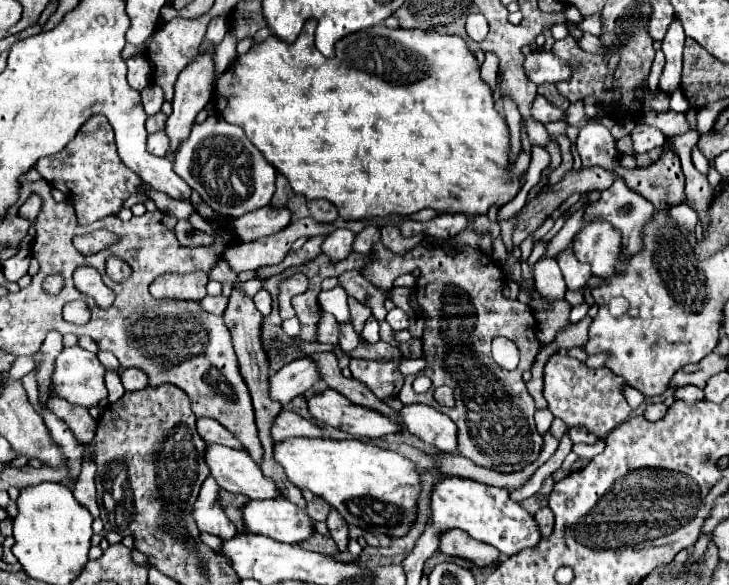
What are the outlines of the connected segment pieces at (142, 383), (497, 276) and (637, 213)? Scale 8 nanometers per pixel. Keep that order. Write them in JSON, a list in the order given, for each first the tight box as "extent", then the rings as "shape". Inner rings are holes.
[{"extent":[119,369,147,393],"shape":[[[125,369],[125,371],[119,373],[119,377],[121,377],[121,383],[123,383],[125,391],[129,391],[129,393],[131,391],[141,391],[141,389],[147,387],[147,377],[145,377],[143,371],[139,373],[139,369]]]},{"extent":[361,241,545,471],"shape":[[[377,241],[371,249],[371,263],[367,263],[367,267],[361,267],[361,273],[373,285],[383,287],[383,281],[395,281],[401,275],[401,273],[397,273],[395,277],[387,279],[385,265],[407,265],[407,271],[401,271],[401,273],[411,273],[411,265],[415,269],[419,269],[415,297],[417,297],[417,303],[425,317],[425,329],[423,329],[421,339],[423,339],[423,347],[425,347],[425,359],[429,363],[429,367],[425,371],[421,371],[419,375],[427,375],[433,381],[431,389],[427,393],[419,395],[411,387],[411,383],[415,381],[417,375],[405,377],[405,385],[399,393],[399,401],[403,405],[413,405],[413,403],[433,405],[435,409],[445,411],[451,417],[451,421],[457,425],[457,431],[459,431],[459,449],[457,451],[463,457],[471,459],[475,465],[495,469],[495,471],[519,471],[519,469],[535,463],[535,459],[539,457],[539,451],[543,449],[543,435],[539,435],[539,431],[535,427],[535,421],[533,421],[535,403],[533,403],[533,397],[527,393],[521,373],[533,365],[537,353],[545,345],[541,345],[537,341],[537,335],[535,335],[537,323],[531,313],[531,307],[517,299],[513,301],[513,299],[503,297],[501,289],[503,289],[505,275],[503,275],[501,267],[497,263],[493,263],[493,259],[489,255],[485,255],[483,251],[473,249],[473,247],[461,247],[461,251],[445,251],[441,245],[419,243],[409,253],[395,255],[395,253],[387,251],[387,247],[383,247],[381,241]],[[495,337],[507,337],[513,343],[519,343],[521,361],[517,365],[517,369],[505,371],[491,359],[491,341]],[[441,385],[449,385],[455,391],[457,405],[453,409],[441,407],[433,401],[433,391]]]},{"extent":[585,179,655,257],"shape":[[[617,179],[607,191],[601,193],[597,203],[585,211],[585,223],[605,219],[623,235],[623,255],[629,257],[641,249],[641,229],[651,221],[655,207],[641,195],[627,189],[623,179]]]}]

